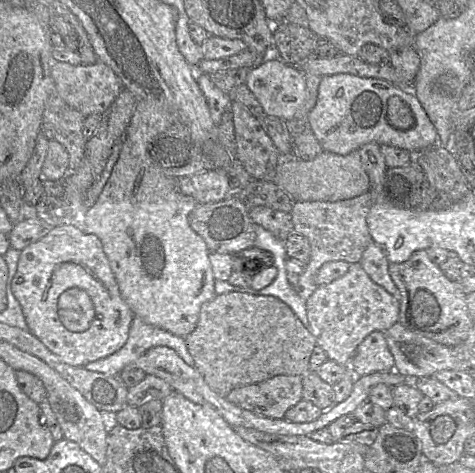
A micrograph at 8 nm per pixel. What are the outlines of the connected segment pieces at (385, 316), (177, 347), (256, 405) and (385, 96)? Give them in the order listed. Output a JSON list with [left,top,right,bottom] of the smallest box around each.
[[305,263,400,365],[84,316,194,375],[225,375,302,419],[306,74,438,155]]

